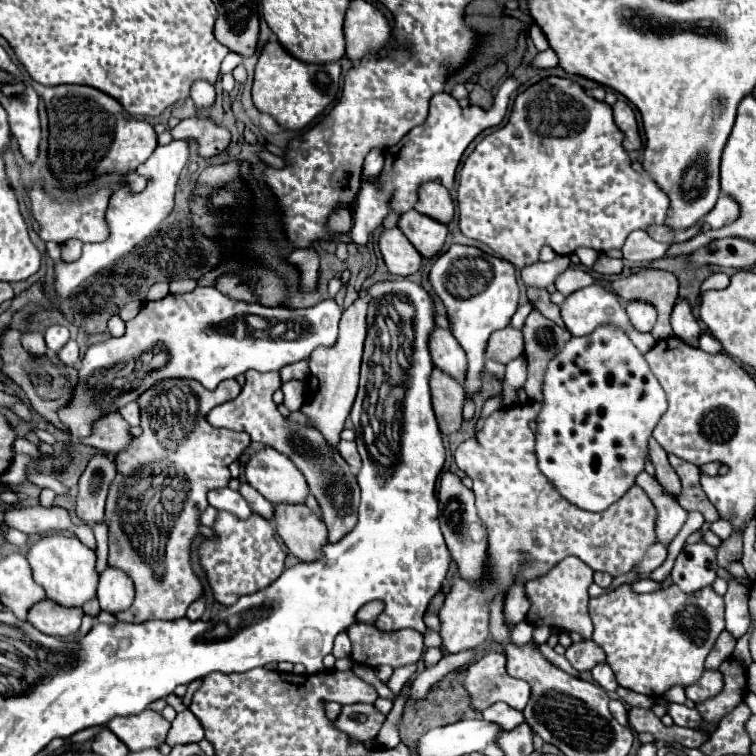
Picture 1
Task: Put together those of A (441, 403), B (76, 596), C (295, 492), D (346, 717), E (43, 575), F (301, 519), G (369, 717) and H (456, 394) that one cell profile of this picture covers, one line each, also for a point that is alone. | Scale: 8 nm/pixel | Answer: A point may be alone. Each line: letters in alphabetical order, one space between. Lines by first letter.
A H
B E
C
D G
F

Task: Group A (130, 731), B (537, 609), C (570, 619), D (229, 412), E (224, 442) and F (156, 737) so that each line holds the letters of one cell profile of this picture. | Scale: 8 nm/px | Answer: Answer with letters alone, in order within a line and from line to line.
A F
B C
D
E

